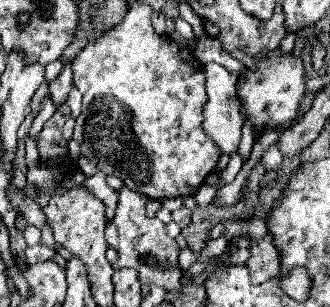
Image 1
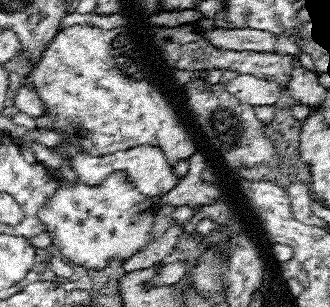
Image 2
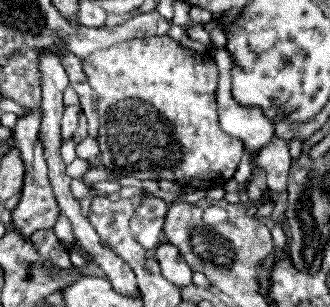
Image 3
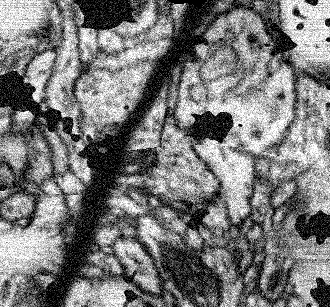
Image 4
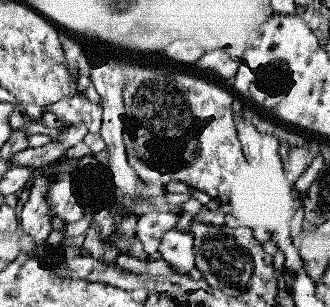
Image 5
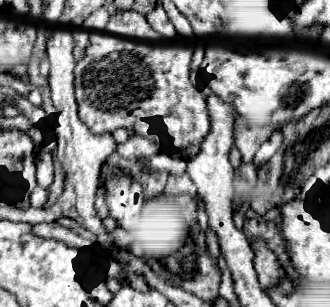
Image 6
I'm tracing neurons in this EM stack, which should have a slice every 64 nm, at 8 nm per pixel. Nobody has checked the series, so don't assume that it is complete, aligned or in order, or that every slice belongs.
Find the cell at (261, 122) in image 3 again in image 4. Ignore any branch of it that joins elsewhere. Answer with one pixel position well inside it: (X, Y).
(235, 171)

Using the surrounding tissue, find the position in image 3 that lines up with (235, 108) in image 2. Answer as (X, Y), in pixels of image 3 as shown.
(190, 255)

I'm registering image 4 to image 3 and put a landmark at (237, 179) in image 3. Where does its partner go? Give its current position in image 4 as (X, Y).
(218, 206)

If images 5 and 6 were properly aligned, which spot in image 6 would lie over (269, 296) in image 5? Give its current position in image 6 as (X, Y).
(212, 286)

